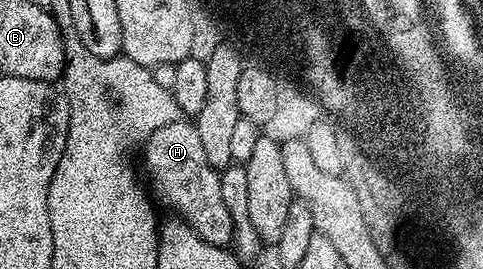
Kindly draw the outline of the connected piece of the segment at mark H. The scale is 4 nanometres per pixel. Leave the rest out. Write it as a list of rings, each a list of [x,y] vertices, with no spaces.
[[[179,119],[176,123],[168,123],[151,133],[144,142],[146,149],[146,169],[150,172],[150,181],[154,184],[153,196],[163,201],[182,220],[187,221],[191,227],[204,239],[213,245],[229,246],[234,240],[234,220],[230,218],[228,207],[224,203],[222,194],[222,179],[219,170],[208,163],[208,155],[204,155],[204,146],[200,143],[200,131],[197,124],[190,125],[186,119]]]

